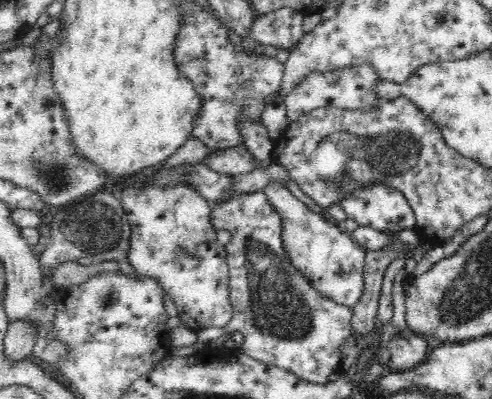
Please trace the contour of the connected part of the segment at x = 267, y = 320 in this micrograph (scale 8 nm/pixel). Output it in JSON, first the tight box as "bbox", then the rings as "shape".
{"bbox":[197,191,353,383],"shape":[[[254,191],[246,194],[238,194],[236,197],[232,197],[232,199],[224,202],[223,204],[214,206],[210,213],[210,218],[213,227],[222,227],[222,230],[227,230],[230,232],[230,234],[232,234],[232,240],[230,243],[228,243],[228,245],[225,245],[224,248],[226,251],[227,264],[229,265],[229,300],[232,304],[233,316],[224,327],[208,327],[208,329],[202,329],[197,332],[199,346],[215,346],[223,339],[223,336],[227,335],[227,333],[230,333],[230,331],[234,332],[235,329],[238,329],[244,338],[242,351],[246,355],[249,355],[250,357],[253,357],[262,363],[277,366],[286,371],[292,371],[293,375],[296,375],[298,378],[304,379],[310,383],[331,383],[330,375],[340,371],[341,368],[340,346],[346,341],[346,339],[348,339],[348,337],[353,335],[351,324],[353,315],[352,307],[348,307],[347,305],[340,305],[333,299],[328,299],[327,297],[321,295],[319,291],[314,289],[311,281],[306,279],[303,276],[303,273],[298,271],[289,262],[286,250],[284,249],[284,244],[282,242],[282,218],[280,217],[280,214],[275,210],[275,207],[269,202],[269,199],[267,198],[267,195],[264,191]]]}

